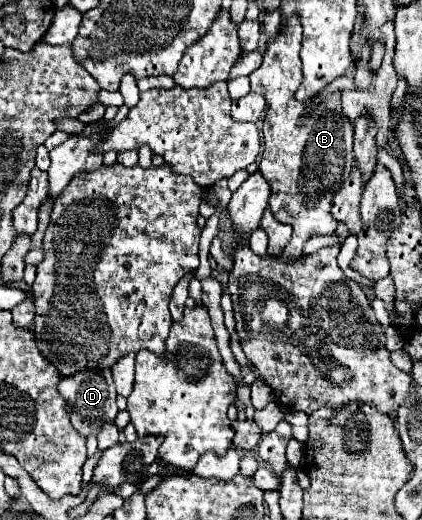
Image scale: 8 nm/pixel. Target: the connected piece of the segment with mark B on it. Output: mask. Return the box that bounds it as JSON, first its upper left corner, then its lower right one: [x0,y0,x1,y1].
[249,18,353,262]

